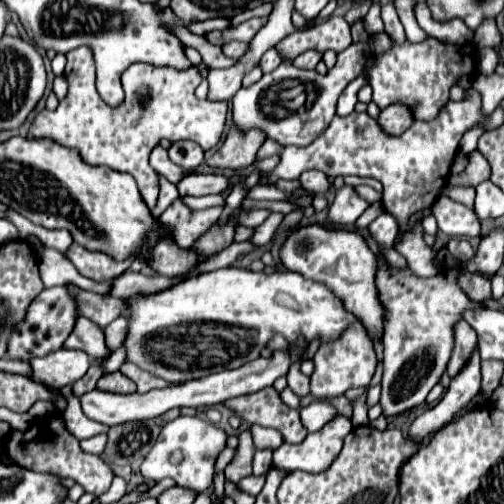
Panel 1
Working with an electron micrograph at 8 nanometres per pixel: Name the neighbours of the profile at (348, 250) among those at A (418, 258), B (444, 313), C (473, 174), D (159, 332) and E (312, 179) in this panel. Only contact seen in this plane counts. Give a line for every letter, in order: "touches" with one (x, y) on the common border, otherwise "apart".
A: apart
B: touches (378, 298)
C: apart
D: touches (329, 288)
E: apart

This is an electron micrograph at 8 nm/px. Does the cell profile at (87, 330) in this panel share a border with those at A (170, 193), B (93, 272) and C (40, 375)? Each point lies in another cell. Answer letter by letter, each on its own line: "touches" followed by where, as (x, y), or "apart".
A: apart
B: apart
C: touches (78, 349)

